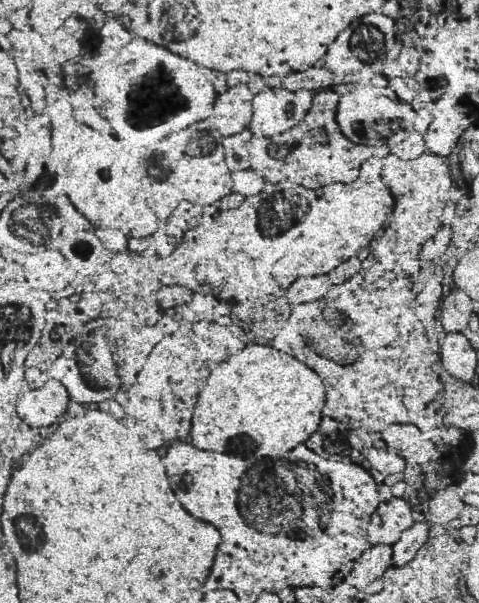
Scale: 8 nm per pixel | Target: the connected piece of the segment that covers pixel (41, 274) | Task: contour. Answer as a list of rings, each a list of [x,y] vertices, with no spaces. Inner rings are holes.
[[[46,249],[38,255],[30,255],[24,263],[26,279],[32,289],[58,293],[74,283],[78,273],[56,249]]]

